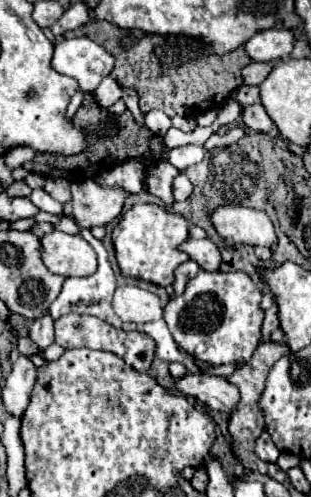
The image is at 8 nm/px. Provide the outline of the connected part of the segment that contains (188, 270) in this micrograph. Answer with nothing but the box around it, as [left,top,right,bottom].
[173,261,199,295]

